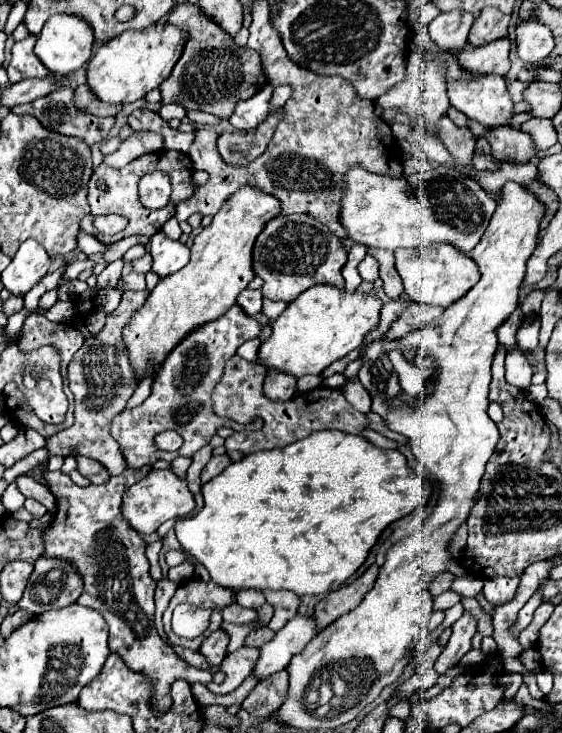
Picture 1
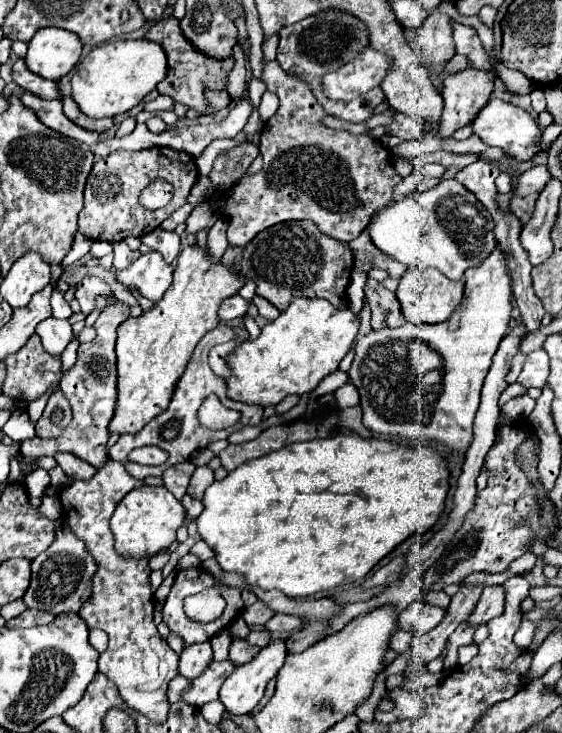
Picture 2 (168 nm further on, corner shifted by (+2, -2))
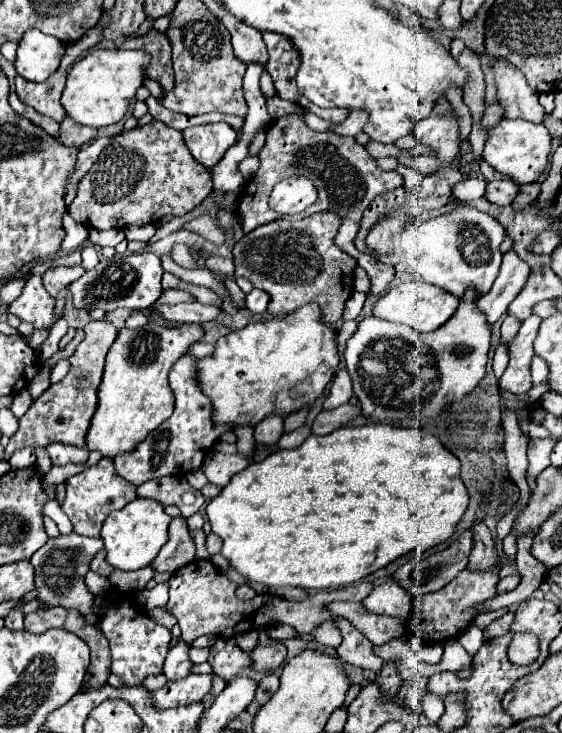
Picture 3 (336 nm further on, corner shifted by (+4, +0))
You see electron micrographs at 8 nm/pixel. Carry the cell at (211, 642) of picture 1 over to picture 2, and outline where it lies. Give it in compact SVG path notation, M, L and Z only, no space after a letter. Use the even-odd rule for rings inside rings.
M209 641L203 643L193 643L189 647L183 649L181 657L179 657L179 673L183 677L195 679L199 677L213 661L213 649Z

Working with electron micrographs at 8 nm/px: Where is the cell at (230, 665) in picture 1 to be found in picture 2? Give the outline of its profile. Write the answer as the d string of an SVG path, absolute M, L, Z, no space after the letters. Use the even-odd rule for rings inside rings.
M231 659L225 661L215 661L211 663L205 673L201 673L201 677L193 679L193 685L189 691L183 693L185 703L201 707L209 701L219 699L219 689L225 681L225 677L229 677L229 673L233 673L237 669L237 665Z

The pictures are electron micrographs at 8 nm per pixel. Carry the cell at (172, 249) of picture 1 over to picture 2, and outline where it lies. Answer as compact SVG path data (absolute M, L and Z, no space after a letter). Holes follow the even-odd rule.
M159 251L141 255L131 267L117 271L117 279L125 287L137 287L139 293L151 301L159 301L171 285L173 267L163 259Z

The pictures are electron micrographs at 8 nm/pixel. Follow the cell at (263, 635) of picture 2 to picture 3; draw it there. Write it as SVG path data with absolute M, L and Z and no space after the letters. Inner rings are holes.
M253 629L253 631L247 631L247 633L243 633L243 635L239 635L235 641L237 641L237 645L241 647L241 651L245 651L245 653L249 653L251 649L255 649L255 645L257 645L257 631Z

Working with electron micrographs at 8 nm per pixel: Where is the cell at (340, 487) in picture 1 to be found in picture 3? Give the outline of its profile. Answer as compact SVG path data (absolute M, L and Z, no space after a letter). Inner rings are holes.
M369 423L361 427L339 427L329 435L317 437L309 435L299 447L285 449L271 453L261 463L251 463L251 467L243 469L241 473L233 475L227 487L207 505L207 517L213 527L213 533L217 533L223 539L221 553L231 561L231 567L241 573L249 581L259 581L267 587L271 585L291 585L301 589L333 589L351 585L355 581L361 581L363 577L375 573L377 569L387 567L397 557L409 553L409 551L427 551L431 547L437 547L445 543L457 529L457 523L461 521L465 509L467 509L469 497L467 489L459 477L459 459L447 451L439 439L435 439L431 433L415 427L391 427L383 423Z

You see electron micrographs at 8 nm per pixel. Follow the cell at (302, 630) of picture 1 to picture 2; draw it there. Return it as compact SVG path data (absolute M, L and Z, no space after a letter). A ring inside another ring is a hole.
M277 639L277 641L271 641L267 647L263 647L249 663L245 665L239 665L235 669L235 673L231 673L223 687L221 687L221 703L225 705L225 709L233 715L247 715L253 711L253 707L261 701L263 697L263 691L265 691L265 685L277 675L277 671L283 667L283 661L287 657L287 645L283 639Z

